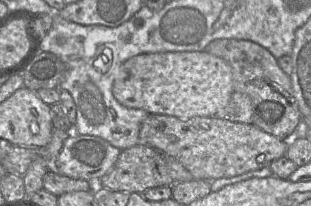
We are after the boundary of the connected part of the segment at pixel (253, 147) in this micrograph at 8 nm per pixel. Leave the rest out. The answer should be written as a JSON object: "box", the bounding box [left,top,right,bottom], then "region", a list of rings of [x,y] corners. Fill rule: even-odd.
{"box":[139,114,287,180],"region":[[[149,114],[142,122],[139,143],[150,146],[181,163],[195,179],[214,180],[242,175],[286,156],[287,141],[271,135],[254,124],[213,117],[182,120],[174,116]]]}

